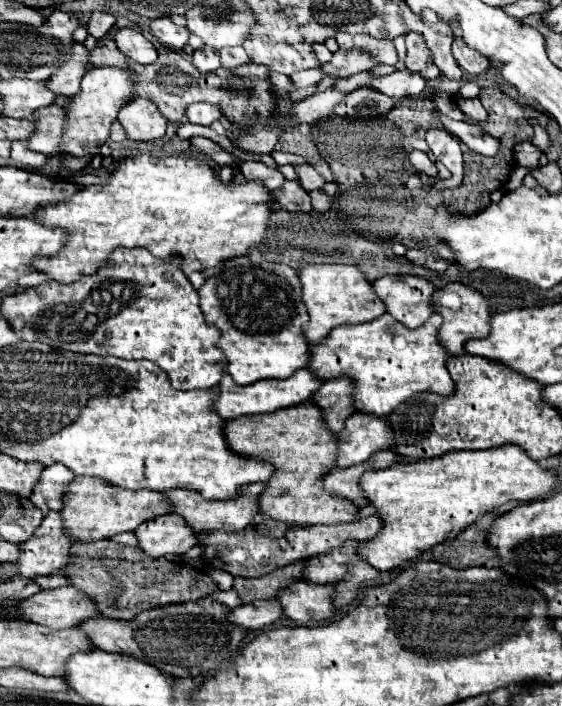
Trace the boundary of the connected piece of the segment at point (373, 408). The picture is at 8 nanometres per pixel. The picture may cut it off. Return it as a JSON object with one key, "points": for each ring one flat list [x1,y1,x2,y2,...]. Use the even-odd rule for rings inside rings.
{"points":[[388,314,378,316,370,324,334,328,322,344,310,344,312,360,308,368,324,380,348,376,356,384,356,410,374,416,386,416,404,400,418,394,452,396,454,380,446,368,446,348,438,342,440,314,432,314,422,328,410,330]]}

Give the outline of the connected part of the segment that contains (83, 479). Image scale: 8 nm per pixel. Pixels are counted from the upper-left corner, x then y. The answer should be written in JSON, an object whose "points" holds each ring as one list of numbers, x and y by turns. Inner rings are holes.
{"points":[[76,476,72,480,62,508,66,534,82,542,112,538,114,534,136,530,142,522,150,520,152,516,156,518,168,512,172,512,170,502,158,490,126,490,90,476]]}

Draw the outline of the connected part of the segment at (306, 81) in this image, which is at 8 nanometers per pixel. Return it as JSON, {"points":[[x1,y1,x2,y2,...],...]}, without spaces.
{"points":[[314,68,314,70,296,72,290,78,294,80,296,88,308,88,308,86,316,86,324,78,324,72,322,72,322,68]]}

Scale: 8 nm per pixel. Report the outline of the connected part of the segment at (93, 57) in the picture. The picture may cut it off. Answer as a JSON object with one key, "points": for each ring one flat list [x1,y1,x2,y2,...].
{"points":[[114,30,100,38,98,46,90,52,90,64,92,66,122,66,122,68,130,68,134,66,134,60,128,58,122,50,116,48,116,40,114,40]]}

